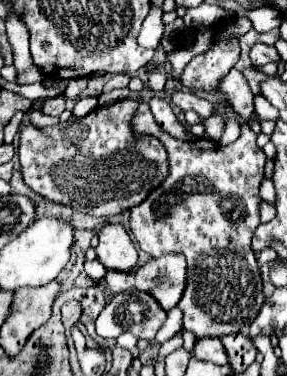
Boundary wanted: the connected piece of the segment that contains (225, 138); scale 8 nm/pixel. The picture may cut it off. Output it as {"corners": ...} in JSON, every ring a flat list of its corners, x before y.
{"corners":[[236,120,226,121,225,132,221,137,219,143,223,146,233,143,240,136,241,130,238,122]]}

